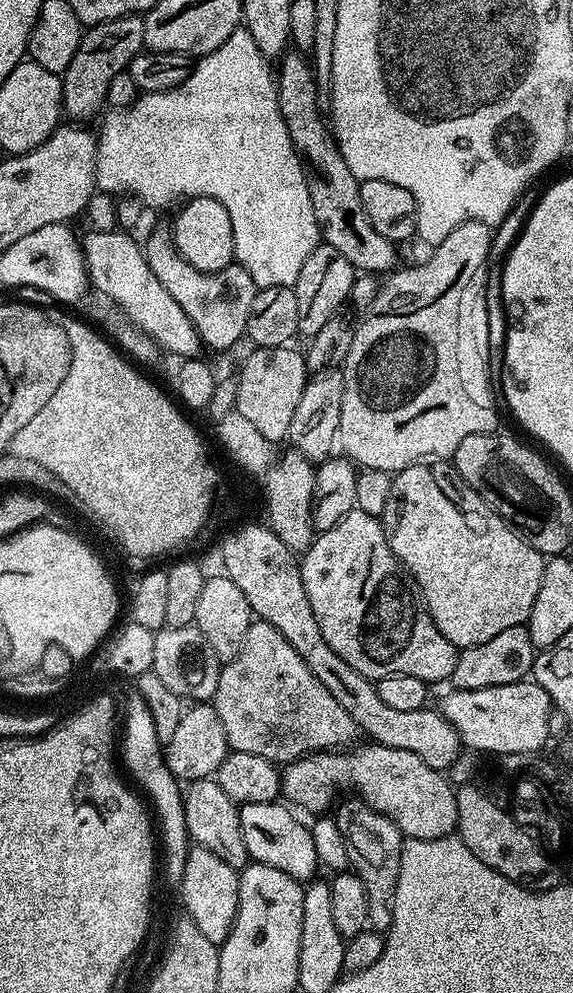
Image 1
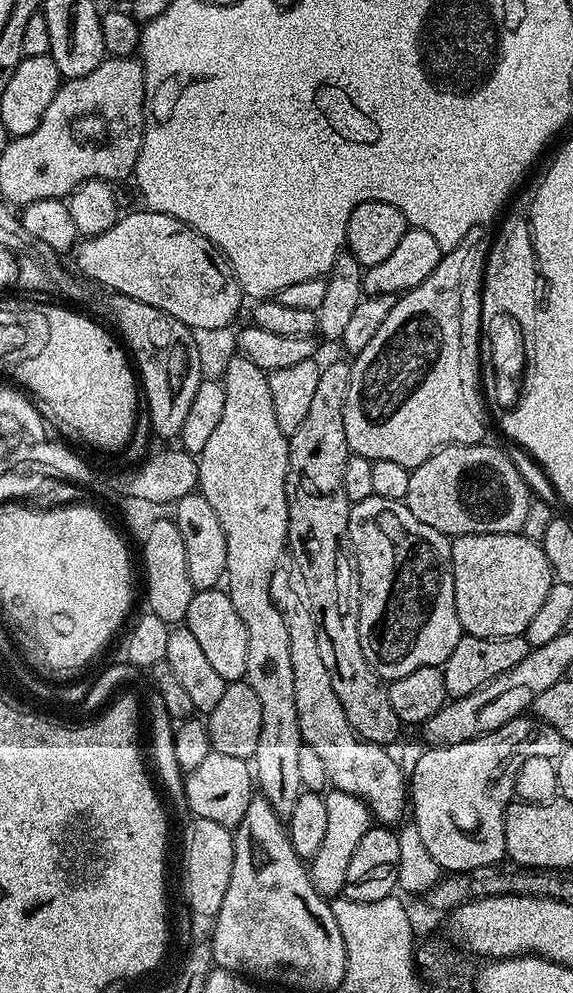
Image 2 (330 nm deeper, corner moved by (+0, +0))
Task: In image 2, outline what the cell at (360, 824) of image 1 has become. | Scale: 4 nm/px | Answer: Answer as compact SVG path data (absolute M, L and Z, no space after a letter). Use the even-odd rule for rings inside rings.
M284 558L277 563L274 574L270 578L270 594L274 606L278 606L278 614L286 622L286 635L290 640L290 667L294 670L294 706L298 710L298 730L303 743L314 748L318 758L322 758L322 766L326 766L328 783L333 789L358 797L371 812L371 819L380 826L394 826L408 808L408 778L404 769L388 753L389 749L382 744L371 744L361 740L350 726L338 696L334 694L334 686L330 686L330 674L322 662L322 653L318 650L318 626L314 626L314 614L310 614L310 598L304 587L306 578L302 578L302 570L298 562Z

